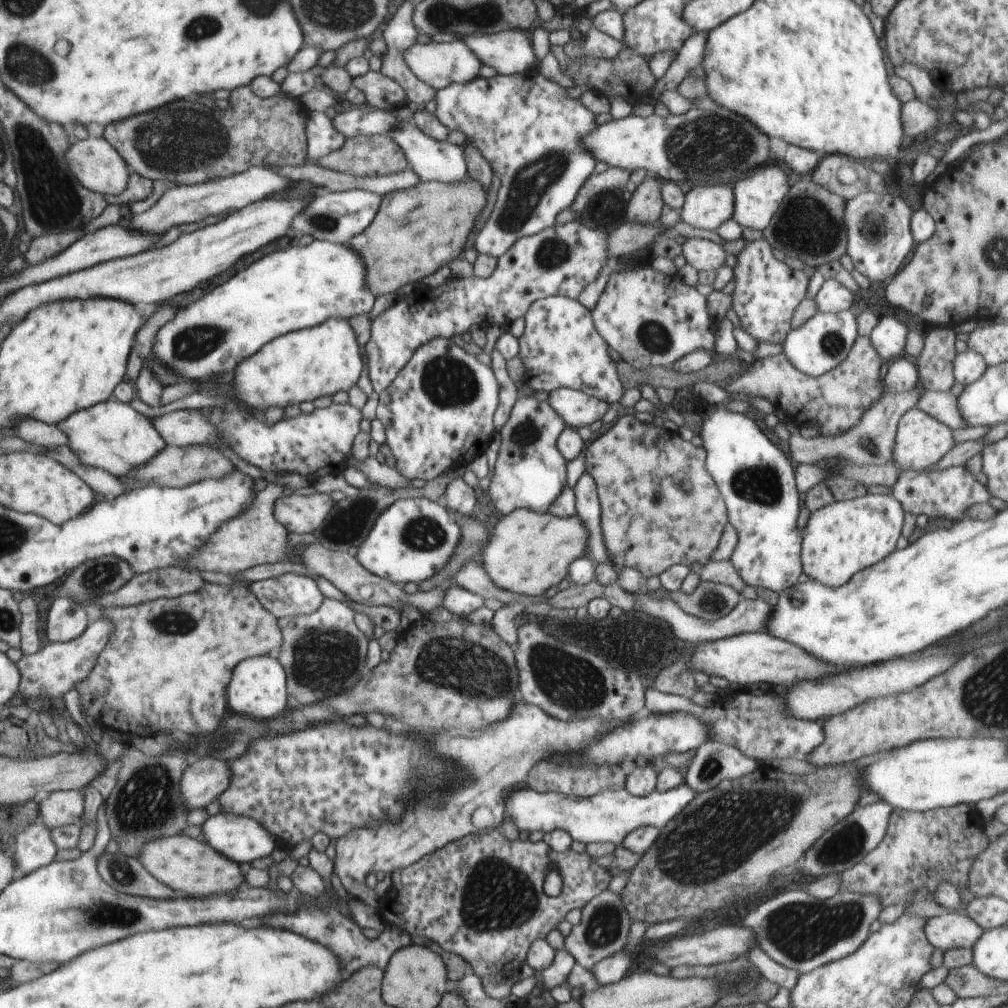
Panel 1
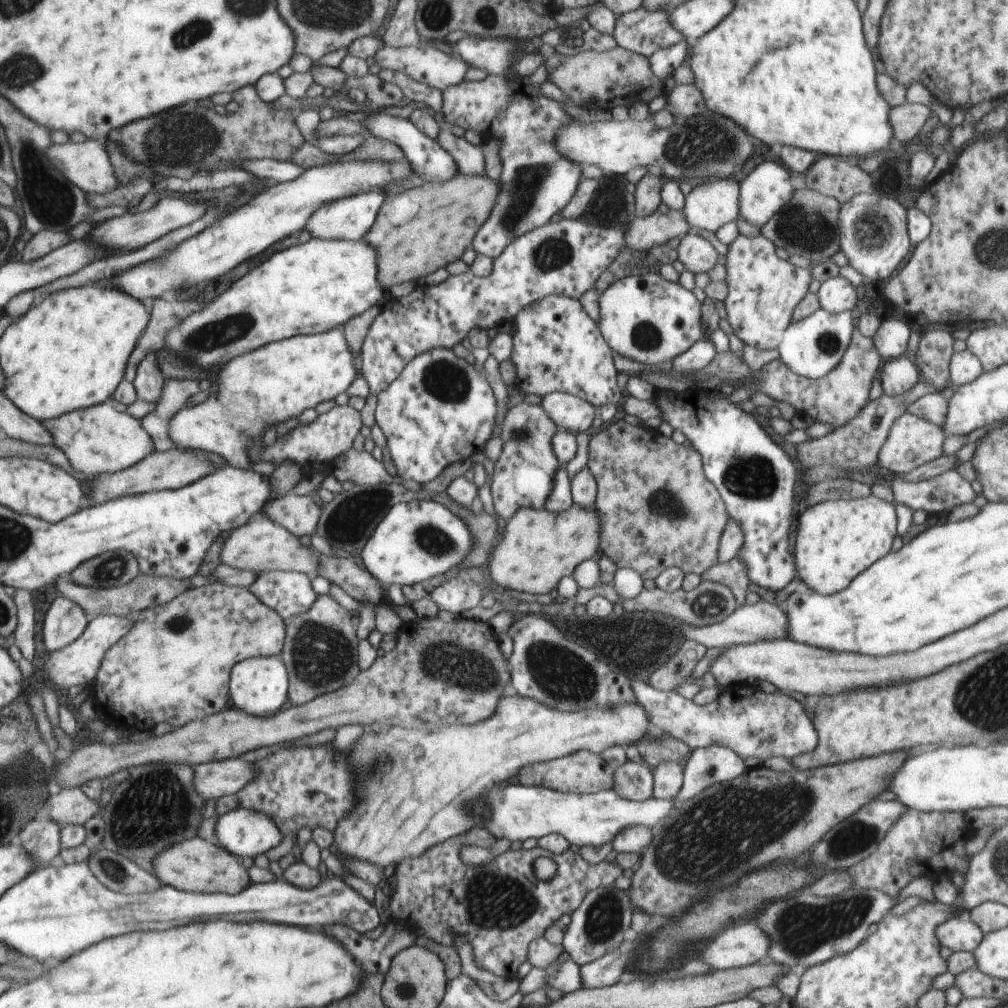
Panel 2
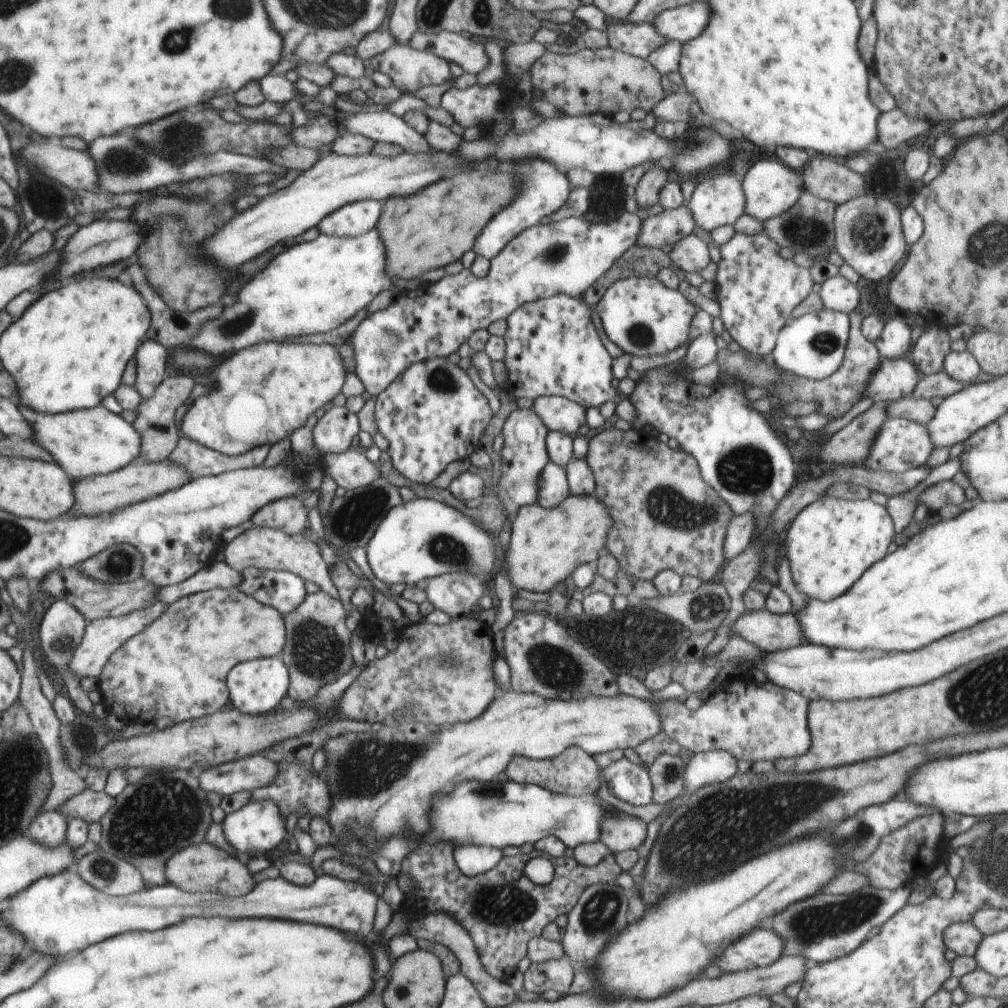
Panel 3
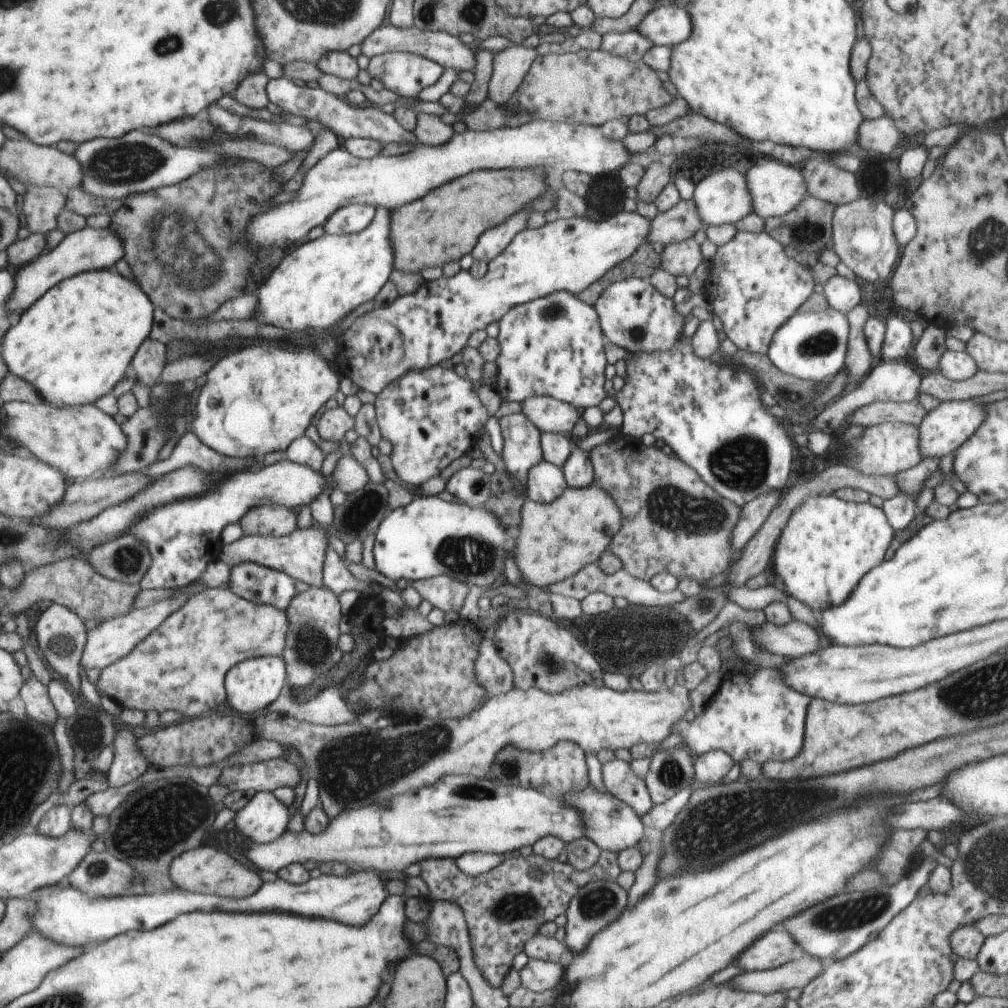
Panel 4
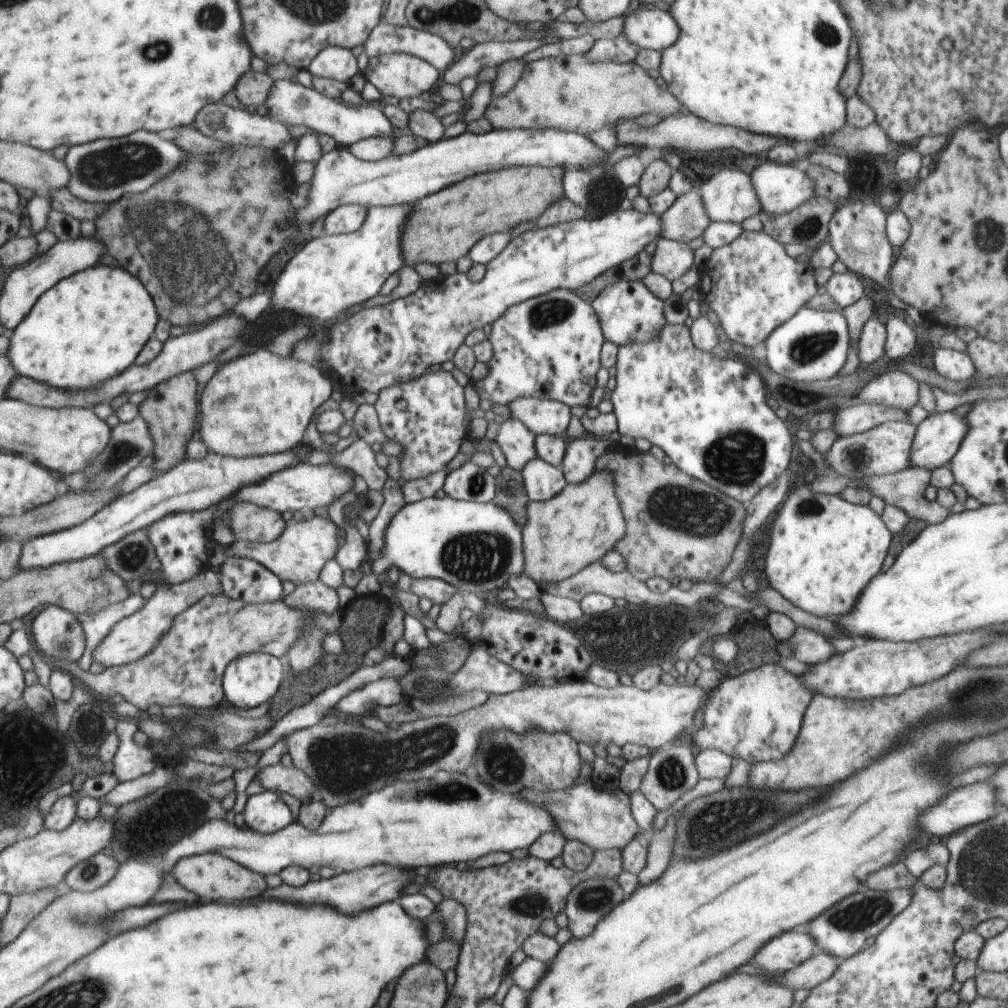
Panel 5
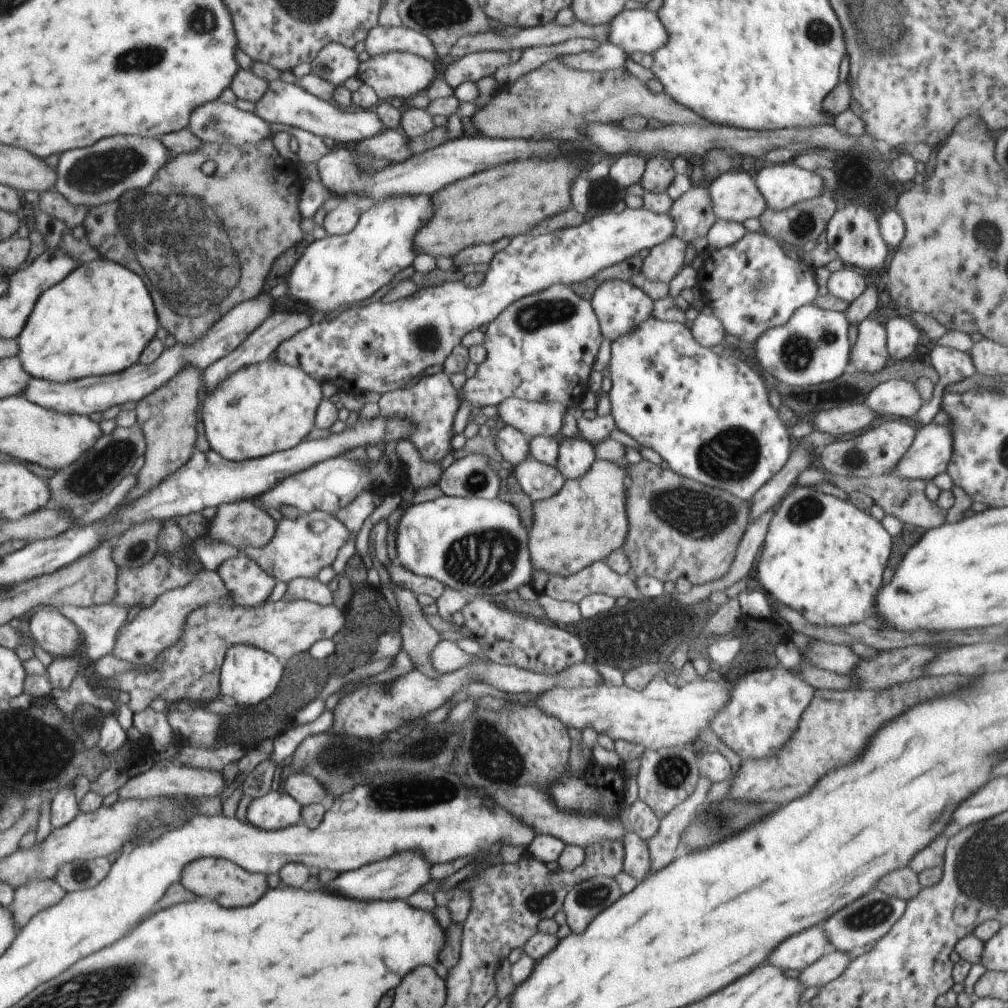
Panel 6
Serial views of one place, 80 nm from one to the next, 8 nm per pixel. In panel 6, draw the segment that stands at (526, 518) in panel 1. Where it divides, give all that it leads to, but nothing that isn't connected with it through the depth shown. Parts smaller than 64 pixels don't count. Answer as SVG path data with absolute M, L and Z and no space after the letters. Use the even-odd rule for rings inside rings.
M596 459L580 478L565 479L563 487L554 496L533 502L533 528L529 530L528 537L533 570L568 576L596 561L606 560L609 554L623 546L629 529L626 510L629 474L624 466L626 462L623 460L613 462Z

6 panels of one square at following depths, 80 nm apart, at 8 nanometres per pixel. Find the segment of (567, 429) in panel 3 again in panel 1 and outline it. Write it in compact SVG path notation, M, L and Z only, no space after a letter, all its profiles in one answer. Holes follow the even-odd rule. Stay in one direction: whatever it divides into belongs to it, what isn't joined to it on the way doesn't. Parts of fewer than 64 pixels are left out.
M559 388L549 393L546 401L565 422L566 426L578 429L600 420L610 407L608 403L589 394L569 388Z

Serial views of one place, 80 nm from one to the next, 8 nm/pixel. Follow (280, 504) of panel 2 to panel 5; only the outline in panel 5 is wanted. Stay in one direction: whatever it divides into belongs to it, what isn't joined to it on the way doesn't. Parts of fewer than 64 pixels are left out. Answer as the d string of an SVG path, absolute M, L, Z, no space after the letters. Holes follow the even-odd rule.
M246 501L234 503L227 510L227 518L234 542L268 544L278 538L287 526L279 512Z

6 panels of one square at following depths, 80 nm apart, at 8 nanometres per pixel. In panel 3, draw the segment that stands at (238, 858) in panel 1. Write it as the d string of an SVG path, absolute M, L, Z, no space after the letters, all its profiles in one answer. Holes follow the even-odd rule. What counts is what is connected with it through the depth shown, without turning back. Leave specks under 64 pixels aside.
M262 799L250 801L238 811L227 814L223 819L223 832L227 842L238 852L268 852L280 845L290 835L286 831L285 818L276 802Z

